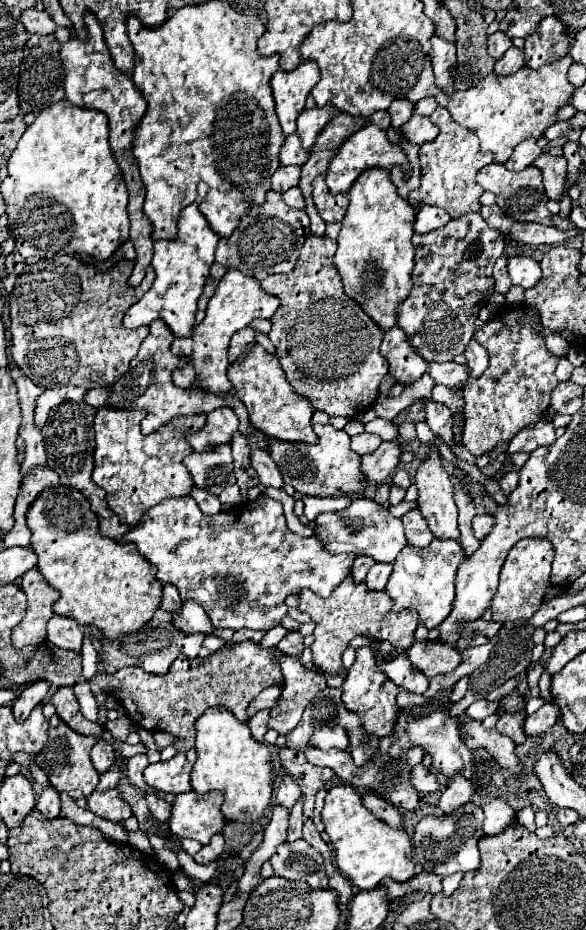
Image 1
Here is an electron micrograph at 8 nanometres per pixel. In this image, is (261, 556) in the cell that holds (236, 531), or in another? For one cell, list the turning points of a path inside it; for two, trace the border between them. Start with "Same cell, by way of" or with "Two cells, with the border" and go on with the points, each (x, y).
Same cell, by way of (237, 556)

